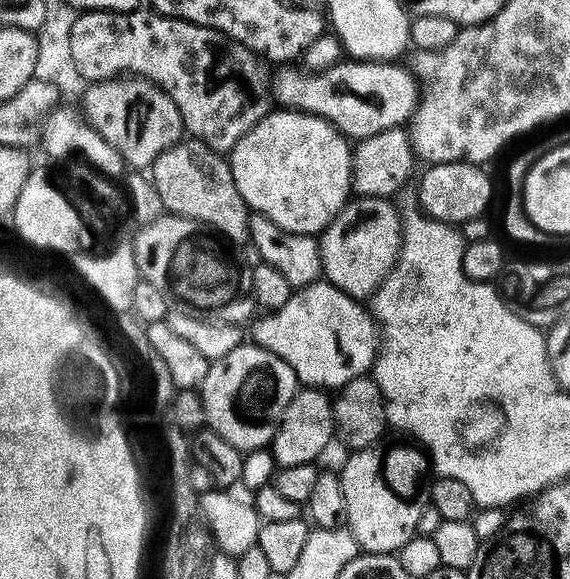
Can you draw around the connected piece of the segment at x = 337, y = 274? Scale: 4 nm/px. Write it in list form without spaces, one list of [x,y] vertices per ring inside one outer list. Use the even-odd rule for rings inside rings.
[[[364,195],[351,198],[340,209],[340,213],[321,232],[318,239],[325,282],[359,301],[369,300],[373,296],[379,285],[390,276],[390,270],[394,268],[398,262],[398,254],[402,252],[402,217],[399,208],[394,208],[392,204],[390,199]]]

